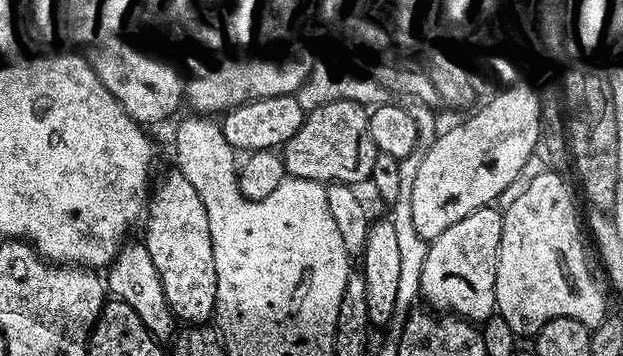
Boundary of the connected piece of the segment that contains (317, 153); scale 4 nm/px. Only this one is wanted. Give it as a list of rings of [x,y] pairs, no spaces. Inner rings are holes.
[[[333,100],[306,111],[301,128],[297,128],[281,148],[283,167],[288,175],[324,184],[366,183],[373,172],[377,153],[373,136],[369,136],[368,113],[364,103],[353,100]]]

